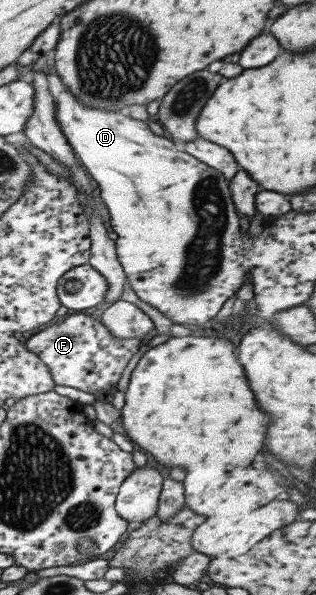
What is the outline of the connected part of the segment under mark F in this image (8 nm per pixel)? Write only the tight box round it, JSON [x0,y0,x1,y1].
[24,311,141,396]

